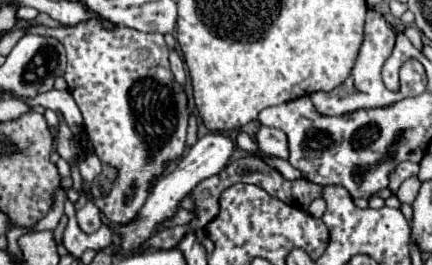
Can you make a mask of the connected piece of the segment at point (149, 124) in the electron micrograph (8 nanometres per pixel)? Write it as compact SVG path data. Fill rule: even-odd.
M88 19L86 23L78 23L74 27L32 27L30 31L40 35L56 37L68 53L66 81L68 91L72 93L78 109L84 117L84 129L92 139L94 153L102 163L114 167L118 171L116 181L106 197L100 197L96 205L100 211L114 223L124 225L130 223L142 205L146 203L156 179L166 171L168 163L182 157L186 147L186 129L188 129L188 97L182 85L174 79L168 63L168 47L164 43L164 35L160 33L140 33L128 27L106 29L98 19Z

